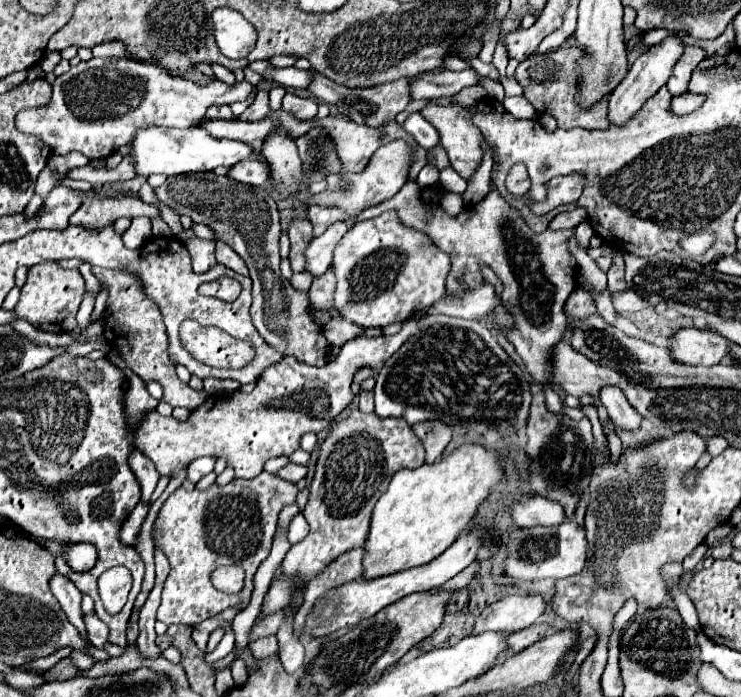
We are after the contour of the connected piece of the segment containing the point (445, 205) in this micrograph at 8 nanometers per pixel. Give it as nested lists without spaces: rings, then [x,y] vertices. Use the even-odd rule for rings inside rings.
[[[447,192],[447,194],[441,198],[441,208],[443,208],[449,216],[461,214],[461,210],[463,210],[463,198],[461,198],[461,194]]]

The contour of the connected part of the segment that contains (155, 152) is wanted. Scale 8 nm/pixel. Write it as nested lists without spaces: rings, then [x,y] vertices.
[[[145,126],[139,128],[129,142],[131,156],[135,164],[137,176],[151,176],[151,174],[187,174],[187,172],[203,172],[215,170],[217,166],[235,166],[243,158],[255,156],[255,152],[241,142],[235,140],[217,140],[201,128],[165,128],[165,126]]]

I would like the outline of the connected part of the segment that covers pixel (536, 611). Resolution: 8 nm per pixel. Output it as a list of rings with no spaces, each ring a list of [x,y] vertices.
[[[517,594],[507,596],[495,604],[489,604],[475,622],[473,634],[491,630],[509,630],[517,632],[535,624],[545,612],[545,598],[541,594]]]

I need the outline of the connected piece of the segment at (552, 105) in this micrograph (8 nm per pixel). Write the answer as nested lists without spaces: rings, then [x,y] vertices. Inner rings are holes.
[[[563,46],[545,54],[535,54],[531,58],[527,58],[525,62],[519,64],[515,78],[517,82],[523,86],[525,90],[525,98],[533,104],[533,108],[541,114],[553,114],[557,118],[559,128],[563,130],[571,130],[571,128],[589,128],[589,130],[605,130],[611,126],[609,114],[607,114],[607,102],[609,102],[609,94],[605,94],[597,104],[593,104],[591,108],[583,108],[579,102],[575,102],[577,96],[577,64],[583,56],[583,50],[575,48],[575,46]]]

